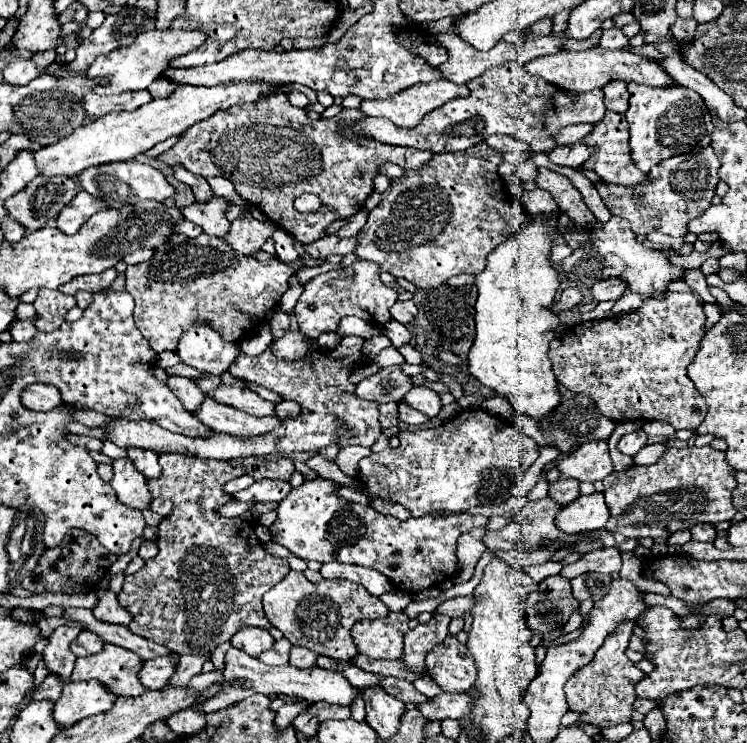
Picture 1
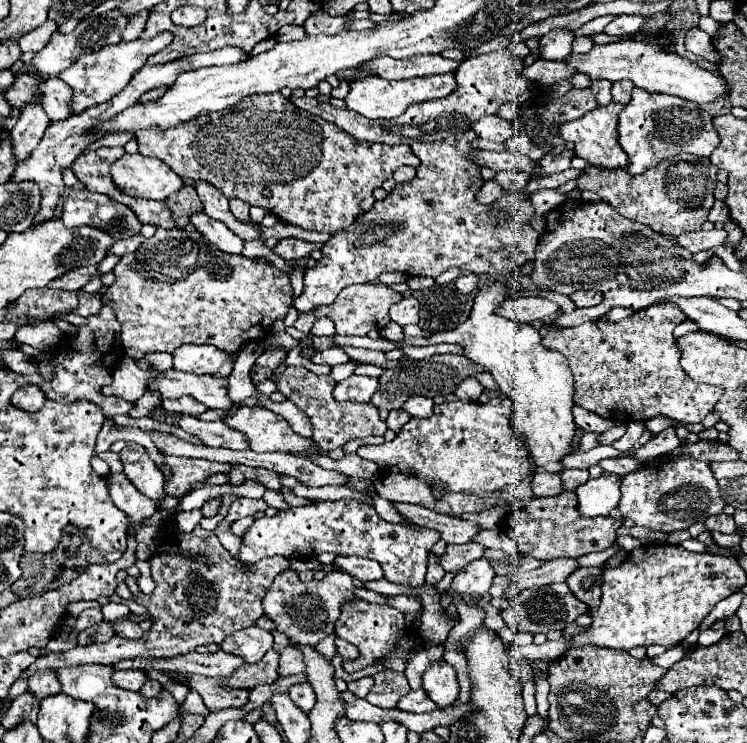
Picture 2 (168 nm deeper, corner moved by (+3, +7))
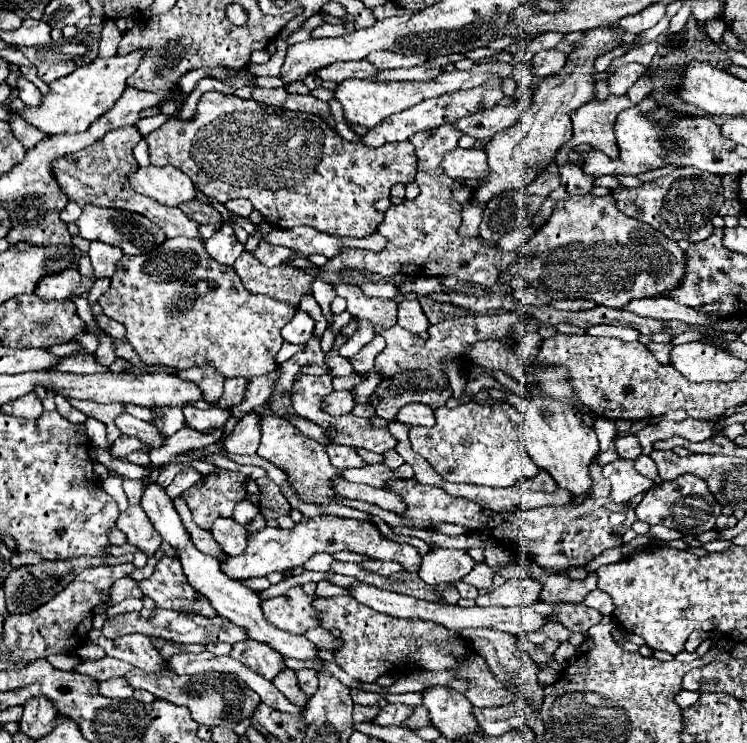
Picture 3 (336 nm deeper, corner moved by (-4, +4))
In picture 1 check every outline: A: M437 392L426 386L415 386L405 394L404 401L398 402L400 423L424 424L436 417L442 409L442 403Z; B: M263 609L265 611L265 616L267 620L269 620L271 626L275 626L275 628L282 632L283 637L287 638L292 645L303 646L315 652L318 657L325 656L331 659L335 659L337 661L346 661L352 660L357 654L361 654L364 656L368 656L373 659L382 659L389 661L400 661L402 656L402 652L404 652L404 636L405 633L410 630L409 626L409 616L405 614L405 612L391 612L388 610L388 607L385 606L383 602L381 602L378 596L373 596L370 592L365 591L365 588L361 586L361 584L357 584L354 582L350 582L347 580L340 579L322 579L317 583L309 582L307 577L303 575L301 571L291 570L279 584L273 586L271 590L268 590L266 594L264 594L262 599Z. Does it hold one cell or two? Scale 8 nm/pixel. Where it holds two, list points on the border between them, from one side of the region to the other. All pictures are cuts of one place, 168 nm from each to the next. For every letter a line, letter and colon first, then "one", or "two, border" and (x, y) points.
A: two, border (404, 401), (417, 410), (430, 418)
B: two, border (390, 611), (383, 617), (359, 619), (350, 628), (351, 639), (358, 653)

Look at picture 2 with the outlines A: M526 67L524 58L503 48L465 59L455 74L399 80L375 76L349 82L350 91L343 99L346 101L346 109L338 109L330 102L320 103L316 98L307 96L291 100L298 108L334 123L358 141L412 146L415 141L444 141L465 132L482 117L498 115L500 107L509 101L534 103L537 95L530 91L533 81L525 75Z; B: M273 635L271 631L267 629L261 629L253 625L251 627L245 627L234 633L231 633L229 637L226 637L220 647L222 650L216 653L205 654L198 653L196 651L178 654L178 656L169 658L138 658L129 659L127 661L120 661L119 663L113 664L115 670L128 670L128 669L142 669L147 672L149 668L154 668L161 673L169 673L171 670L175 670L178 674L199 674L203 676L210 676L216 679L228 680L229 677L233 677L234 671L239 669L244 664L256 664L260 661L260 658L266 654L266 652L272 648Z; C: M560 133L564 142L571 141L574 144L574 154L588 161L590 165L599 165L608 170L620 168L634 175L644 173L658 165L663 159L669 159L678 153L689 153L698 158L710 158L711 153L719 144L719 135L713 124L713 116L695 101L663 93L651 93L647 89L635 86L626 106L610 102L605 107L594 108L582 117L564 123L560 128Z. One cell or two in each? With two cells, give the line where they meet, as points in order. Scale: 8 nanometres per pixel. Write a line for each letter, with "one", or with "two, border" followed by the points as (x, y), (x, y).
A: two, border (455, 74), (456, 85), (451, 92), (411, 104), (392, 118), (368, 118), (346, 108)
B: two, border (221, 651), (224, 650), (231, 654), (236, 654), (245, 663)
C: two, border (624, 106), (618, 114), (616, 131), (617, 142), (628, 157), (628, 164), (625, 170)

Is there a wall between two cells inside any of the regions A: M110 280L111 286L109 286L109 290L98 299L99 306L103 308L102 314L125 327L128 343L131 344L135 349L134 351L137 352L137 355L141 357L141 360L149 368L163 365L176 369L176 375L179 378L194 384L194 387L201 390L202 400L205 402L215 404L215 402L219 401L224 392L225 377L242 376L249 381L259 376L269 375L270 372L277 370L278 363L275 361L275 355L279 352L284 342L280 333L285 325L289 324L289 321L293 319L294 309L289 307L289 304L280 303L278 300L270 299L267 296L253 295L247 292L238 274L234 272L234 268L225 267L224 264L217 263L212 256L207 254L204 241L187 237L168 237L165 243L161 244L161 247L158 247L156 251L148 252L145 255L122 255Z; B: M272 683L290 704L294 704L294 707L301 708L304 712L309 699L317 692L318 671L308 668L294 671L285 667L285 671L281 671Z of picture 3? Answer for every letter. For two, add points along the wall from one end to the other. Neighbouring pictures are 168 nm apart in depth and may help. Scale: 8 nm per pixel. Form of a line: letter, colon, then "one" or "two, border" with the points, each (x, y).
A: two, border (176, 371), (194, 366), (210, 366), (224, 377)
B: two, border (295, 671), (294, 675), (298, 686), (309, 698)

